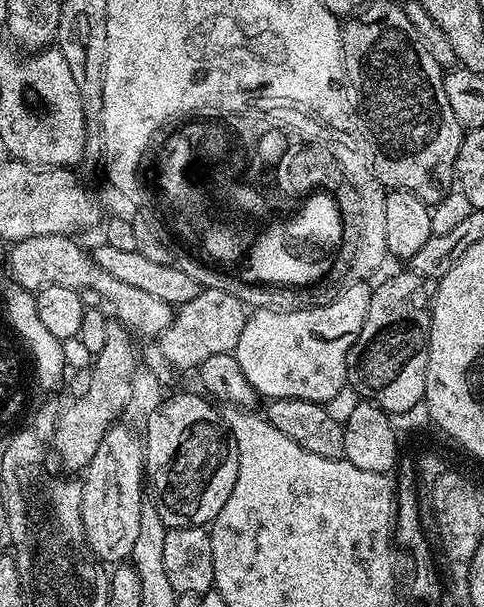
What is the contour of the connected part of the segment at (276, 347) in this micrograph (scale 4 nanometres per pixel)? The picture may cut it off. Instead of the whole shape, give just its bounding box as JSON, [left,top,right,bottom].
[233,281,372,403]

